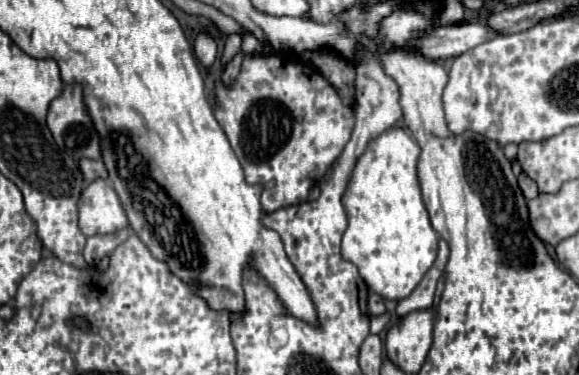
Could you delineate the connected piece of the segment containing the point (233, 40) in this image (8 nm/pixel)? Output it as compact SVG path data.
M234 33L227 35L225 48L221 57L222 70L224 70L226 64L235 56L235 51L239 51L242 43L242 35Z

